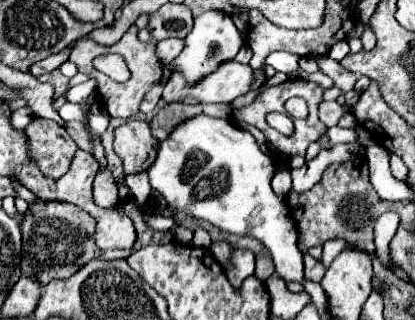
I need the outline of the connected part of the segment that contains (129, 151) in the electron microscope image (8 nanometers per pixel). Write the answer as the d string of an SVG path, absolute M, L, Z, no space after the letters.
M127 121L115 129L115 151L123 159L125 175L147 171L157 155L157 141L147 121Z

